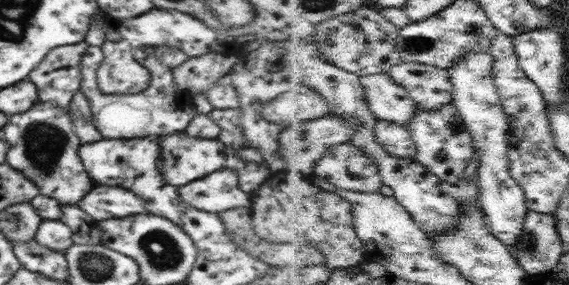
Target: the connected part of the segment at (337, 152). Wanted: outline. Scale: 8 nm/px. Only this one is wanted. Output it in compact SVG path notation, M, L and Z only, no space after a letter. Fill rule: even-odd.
M353 142L336 145L316 165L314 178L347 190L379 193L384 177L380 163Z

